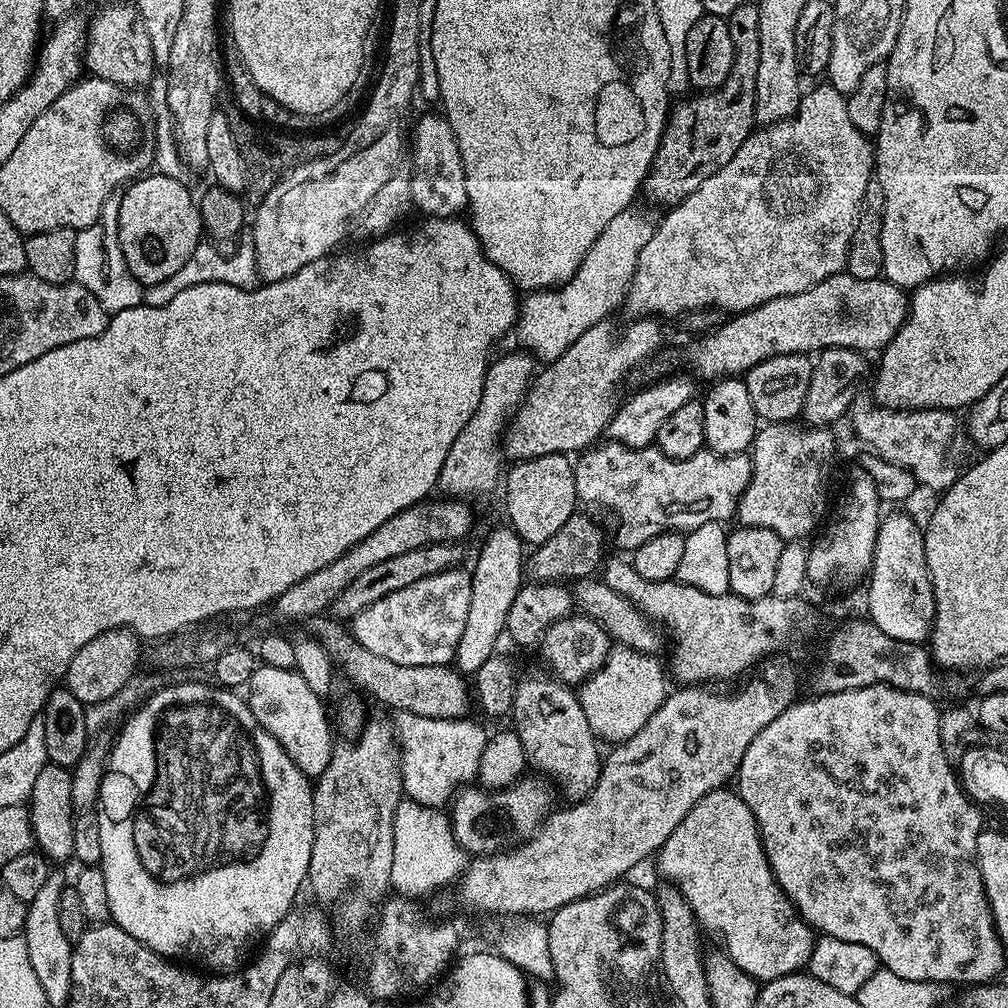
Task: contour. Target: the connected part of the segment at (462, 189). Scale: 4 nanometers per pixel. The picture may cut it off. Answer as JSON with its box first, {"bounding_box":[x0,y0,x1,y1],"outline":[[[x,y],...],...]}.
{"bounding_box":[408,111,468,217],"outline":[[[439,111],[428,112],[410,132],[412,172],[408,176],[415,211],[429,216],[459,217],[468,207],[466,170],[462,170],[462,154],[458,154],[458,138],[450,130],[450,122]]]}

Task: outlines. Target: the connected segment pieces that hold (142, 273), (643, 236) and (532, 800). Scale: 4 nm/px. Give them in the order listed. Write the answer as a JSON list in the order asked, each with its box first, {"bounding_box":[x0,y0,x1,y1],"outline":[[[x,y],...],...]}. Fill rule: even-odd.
[{"bounding_box":[118,174,202,286],"outline":[[[145,174],[120,192],[118,238],[126,266],[141,286],[170,278],[202,243],[198,200],[188,187],[187,183],[174,178]]]},{"bounding_box":[514,210,654,361],"outline":[[[629,210],[618,214],[618,218],[614,218],[614,222],[610,222],[610,226],[602,230],[602,234],[598,234],[594,246],[586,250],[586,258],[582,258],[578,270],[567,282],[560,285],[559,288],[529,291],[525,295],[528,297],[523,297],[514,332],[515,335],[520,335],[521,342],[525,344],[521,345],[537,361],[557,360],[567,348],[574,346],[574,342],[578,342],[578,338],[582,338],[582,334],[586,334],[586,330],[590,330],[590,326],[609,319],[613,315],[611,312],[619,304],[621,307],[625,303],[632,275],[638,266],[638,254],[642,254],[642,246],[650,242],[654,227],[654,220],[651,220],[646,213],[636,211]]]},{"bounding_box":[450,775,554,857],"outline":[[[525,775],[509,788],[493,790],[479,786],[464,786],[455,793],[450,804],[450,819],[456,840],[465,852],[473,857],[490,856],[493,852],[502,852],[519,846],[548,819],[554,808],[553,785],[547,779],[531,775]]]}]

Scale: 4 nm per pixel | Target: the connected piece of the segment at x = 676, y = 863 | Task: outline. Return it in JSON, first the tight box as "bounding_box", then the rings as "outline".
{"bounding_box":[659,787,814,982],"outline":[[[727,787],[714,789],[698,801],[686,818],[682,818],[678,830],[666,838],[659,850],[660,872],[667,883],[679,888],[701,929],[707,935],[709,932],[720,939],[719,947],[724,955],[729,956],[746,975],[757,982],[791,976],[807,965],[814,943],[814,929],[800,917],[772,877],[750,806],[746,806],[744,799],[735,791],[728,791]]]}

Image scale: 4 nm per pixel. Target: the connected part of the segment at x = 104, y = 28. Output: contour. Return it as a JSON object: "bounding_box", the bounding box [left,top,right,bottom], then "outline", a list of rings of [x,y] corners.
{"bounding_box":[84,3,158,89],"outline":[[[135,3],[112,4],[97,14],[86,28],[86,43],[84,45],[84,66],[95,79],[114,82],[123,88],[143,89],[144,83],[152,76],[152,71],[158,68],[154,54],[151,52],[149,35],[145,23]]]}

